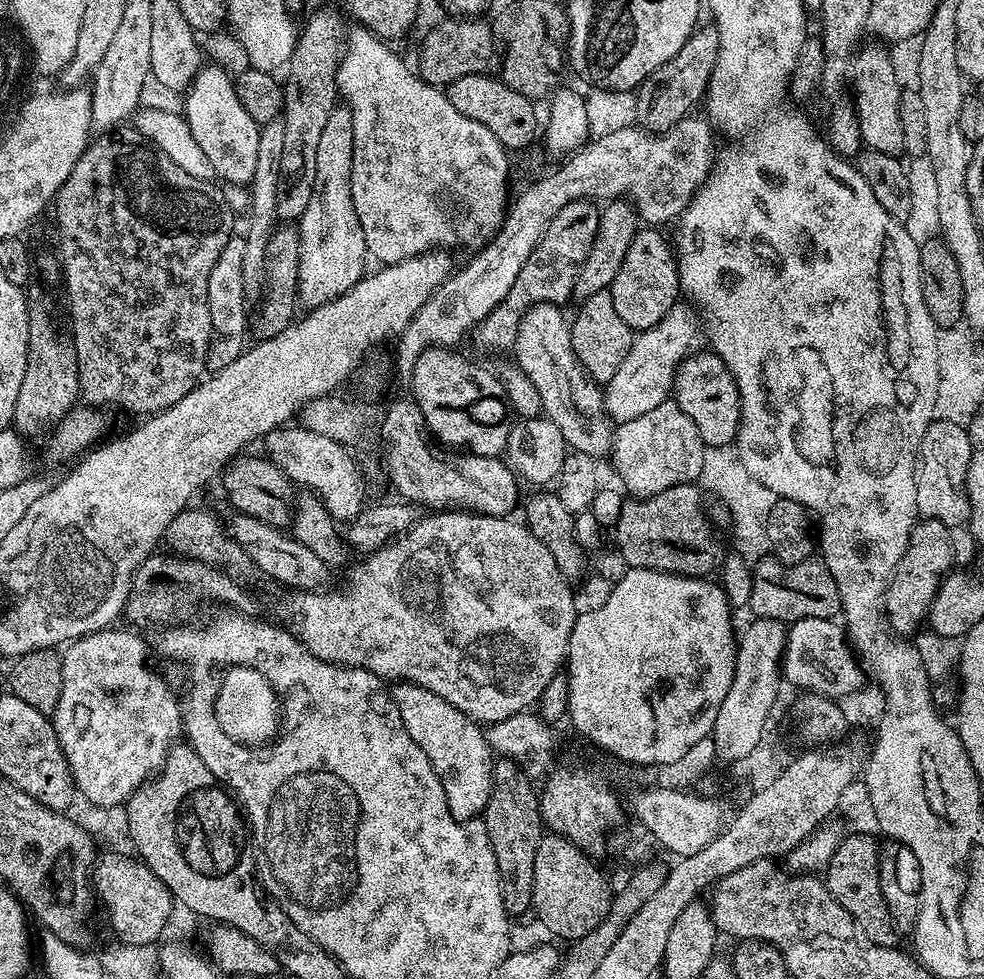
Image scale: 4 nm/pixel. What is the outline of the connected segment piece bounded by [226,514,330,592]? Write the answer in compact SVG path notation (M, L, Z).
M233 515L233 520L227 521L226 528L231 539L236 541L245 554L247 563L252 563L260 572L265 572L272 580L280 584L289 584L289 589L297 592L318 592L329 587L328 575L330 569L318 554L312 553L307 546L302 546L296 537L287 531L270 526L258 518Z

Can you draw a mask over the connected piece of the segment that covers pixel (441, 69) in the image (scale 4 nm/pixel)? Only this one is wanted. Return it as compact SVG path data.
M448 18L436 24L428 32L424 45L420 48L420 68L418 75L427 84L447 86L453 80L466 78L466 74L484 74L492 64L492 55L497 55L498 44L494 32L480 18Z

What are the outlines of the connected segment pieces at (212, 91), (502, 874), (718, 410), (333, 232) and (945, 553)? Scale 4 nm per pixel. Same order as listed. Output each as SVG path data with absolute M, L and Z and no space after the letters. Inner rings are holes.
M201 67L200 73L192 81L191 88L187 89L186 95L183 97L182 115L189 122L190 131L194 134L195 141L199 146L202 146L203 153L210 158L217 177L225 185L251 185L254 178L254 165L258 159L258 138L260 137L261 125L256 124L254 118L250 118L250 114L246 114L246 106L242 106L242 102L238 102L233 77L221 67L209 67Z
M497 759L492 770L492 793L482 813L490 850L494 850L498 862L502 902L512 918L532 908L534 854L538 854L538 842L546 834L544 820L540 817L540 797L535 791L532 793L532 784L515 762Z
M711 350L689 355L676 372L674 385L676 405L698 426L698 434L707 447L726 447L736 439L740 428L740 395L735 378L722 362L722 358Z
M338 106L330 114L330 118L326 118L326 127L322 129L322 134L318 141L318 155L316 165L314 165L314 194L310 194L310 206L306 206L306 210L300 216L298 227L300 230L300 265L298 266L298 300L301 305L305 304L305 309L311 310L319 307L320 304L330 302L339 296L345 296L359 280L364 279L366 269L364 263L369 263L370 257L368 247L366 246L366 238L362 234L362 222L358 222L358 214L354 210L354 198L352 197L352 167L354 166L354 118L350 114L350 110L346 106Z
M924 520L913 531L908 542L908 549L898 562L896 572L888 581L888 588L884 591L882 612L886 617L886 624L895 635L900 638L912 636L920 628L920 623L929 619L932 604L944 582L945 576L953 571L952 564L952 536L949 525L940 520Z

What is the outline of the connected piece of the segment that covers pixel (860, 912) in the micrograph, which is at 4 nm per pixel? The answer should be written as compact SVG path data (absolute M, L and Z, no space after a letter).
M852 832L845 835L834 850L826 869L826 883L830 894L854 918L861 937L869 944L881 944L883 948L893 947L897 943L897 925L886 906L886 898L880 885L881 845L871 835Z

